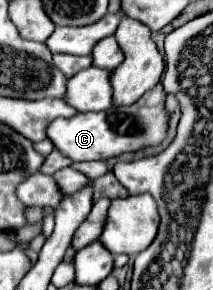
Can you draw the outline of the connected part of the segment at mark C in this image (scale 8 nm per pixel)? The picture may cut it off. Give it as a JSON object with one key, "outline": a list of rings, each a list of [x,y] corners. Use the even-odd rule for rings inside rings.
{"outline":[[[157,83],[149,93],[145,93],[137,105],[129,107],[111,107],[97,113],[79,113],[71,119],[55,119],[47,127],[49,139],[55,147],[73,161],[97,161],[111,159],[123,153],[135,153],[145,147],[157,147],[167,137],[169,113],[165,109],[165,91]]]}

